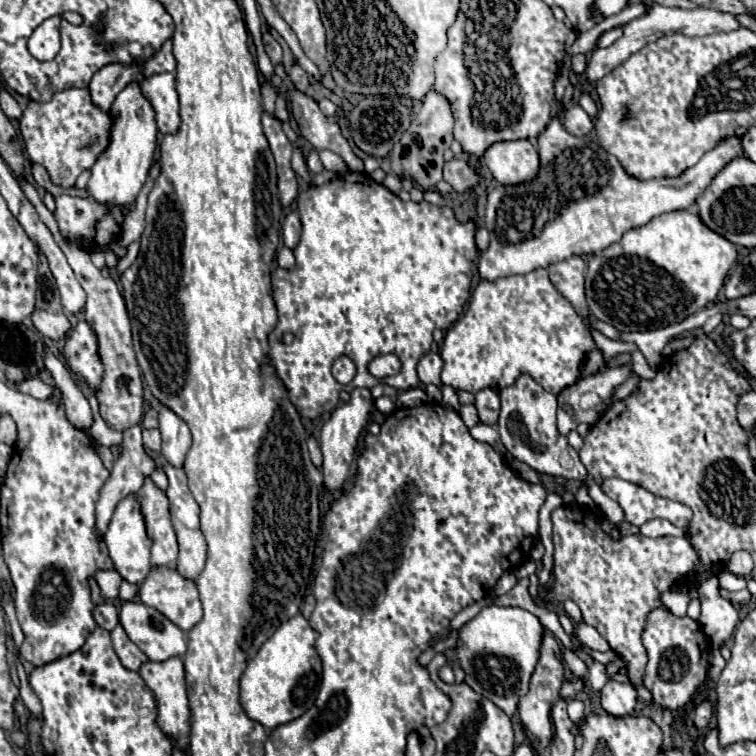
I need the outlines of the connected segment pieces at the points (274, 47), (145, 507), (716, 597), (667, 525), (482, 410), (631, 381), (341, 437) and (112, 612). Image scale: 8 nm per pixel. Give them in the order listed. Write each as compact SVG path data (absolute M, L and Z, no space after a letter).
M269 32L263 34L263 42L265 42L265 52L269 54L271 62L273 62L273 64L279 64L279 62L281 62L281 46L273 40L273 36L271 36Z
M145 476L143 488L135 492L135 498L141 506L147 534L153 542L151 544L151 564L153 566L167 564L169 568L175 568L177 540L175 540L175 530L171 526L169 500L165 492L151 480L151 476Z
M717 576L703 578L695 586L695 590L701 594L699 624L705 632L705 636L709 638L709 642L713 646L721 646L723 642L727 642L733 636L735 626L739 622L739 614L737 614L735 606L719 594Z
M653 518L649 522L643 524L641 528L641 534L643 536L649 536L649 538L659 538L659 536L685 536L685 532L677 526L673 526L669 520L663 520L663 518Z
M491 388L479 390L479 392L475 394L475 406L477 406L477 410L479 410L479 420L481 420L483 424L489 424L489 426L497 424L501 404L499 404L499 396L497 396L495 390L491 390Z
M633 374L633 376L629 376L621 386L617 386L615 392L613 392L613 402L615 402L615 400L621 400L623 396L629 396L629 394L635 390L635 380L637 380L637 378L639 378L639 376Z
M355 388L351 392L351 400L337 406L331 414L331 418L321 428L321 452L323 452L323 476L325 476L325 488L335 490L341 488L343 482L349 476L351 462L355 458L355 448L359 442L359 436L369 424L369 414L373 408L373 396L367 388Z
M103 602L95 606L95 622L105 628L105 630L113 630L119 624L119 616L117 616L117 608L111 602Z

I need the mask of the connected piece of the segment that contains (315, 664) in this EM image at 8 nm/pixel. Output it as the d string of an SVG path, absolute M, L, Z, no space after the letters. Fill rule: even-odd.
M299 614L281 624L255 658L249 660L241 676L241 706L251 720L273 730L299 718L315 704L321 684L321 660L315 652L315 638L315 630Z

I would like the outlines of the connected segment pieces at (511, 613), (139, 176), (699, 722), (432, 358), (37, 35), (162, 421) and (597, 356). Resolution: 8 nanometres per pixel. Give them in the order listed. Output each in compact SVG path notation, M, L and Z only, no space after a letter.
M489 604L473 620L461 626L455 656L465 672L465 682L481 696L489 698L507 716L517 710L517 700L527 694L529 678L539 658L543 626L537 616L523 608L503 608Z
M131 84L131 88L125 88L115 104L111 106L111 114L115 116L113 128L111 128L111 144L103 156L95 162L91 168L91 178L87 184L87 192L103 206L107 206L111 212L115 208L121 210L123 216L127 216L137 202L139 190L145 186L153 154L157 148L157 126L155 126L155 112L151 104L141 96L139 84Z
M701 702L697 708L695 708L695 716L693 716L693 722L695 722L695 726L699 728L699 730L703 730L703 728L707 728L709 724L711 724L711 718L713 718L713 706L711 706L711 702Z
M429 352L427 356L421 358L419 366L417 366L417 372L419 372L419 380L423 384L441 384L439 380L439 374L441 374L441 368L443 368L443 360L439 354L433 354Z
M59 16L47 18L29 38L29 52L37 60L51 60L59 52Z
M161 406L159 408L159 432L163 438L163 446L161 446L161 454L163 458L175 466L181 468L185 454L191 446L191 434L187 424L169 408L169 406Z
M599 348L591 350L589 356L587 356L587 360L585 360L585 366L583 366L583 375L589 376L595 374L603 366L603 363L603 352Z

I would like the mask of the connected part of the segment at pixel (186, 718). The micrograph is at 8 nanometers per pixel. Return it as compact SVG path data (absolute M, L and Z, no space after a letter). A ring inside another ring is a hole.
M171 658L163 664L147 662L139 670L139 674L145 680L147 688L155 694L157 724L159 724L161 732L167 734L179 750L187 750L189 732L191 732L191 704L189 704L189 694L187 694L187 684L185 684L185 668L183 668L181 658Z

